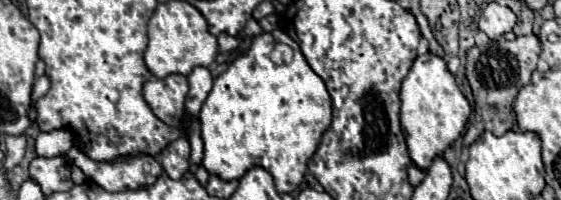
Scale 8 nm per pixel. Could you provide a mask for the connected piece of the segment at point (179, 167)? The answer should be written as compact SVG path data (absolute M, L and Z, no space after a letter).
M179 138L175 142L171 142L169 146L165 146L165 150L161 150L159 154L159 162L165 170L165 174L169 174L173 180L181 178L187 168L189 168L189 142L185 138Z

